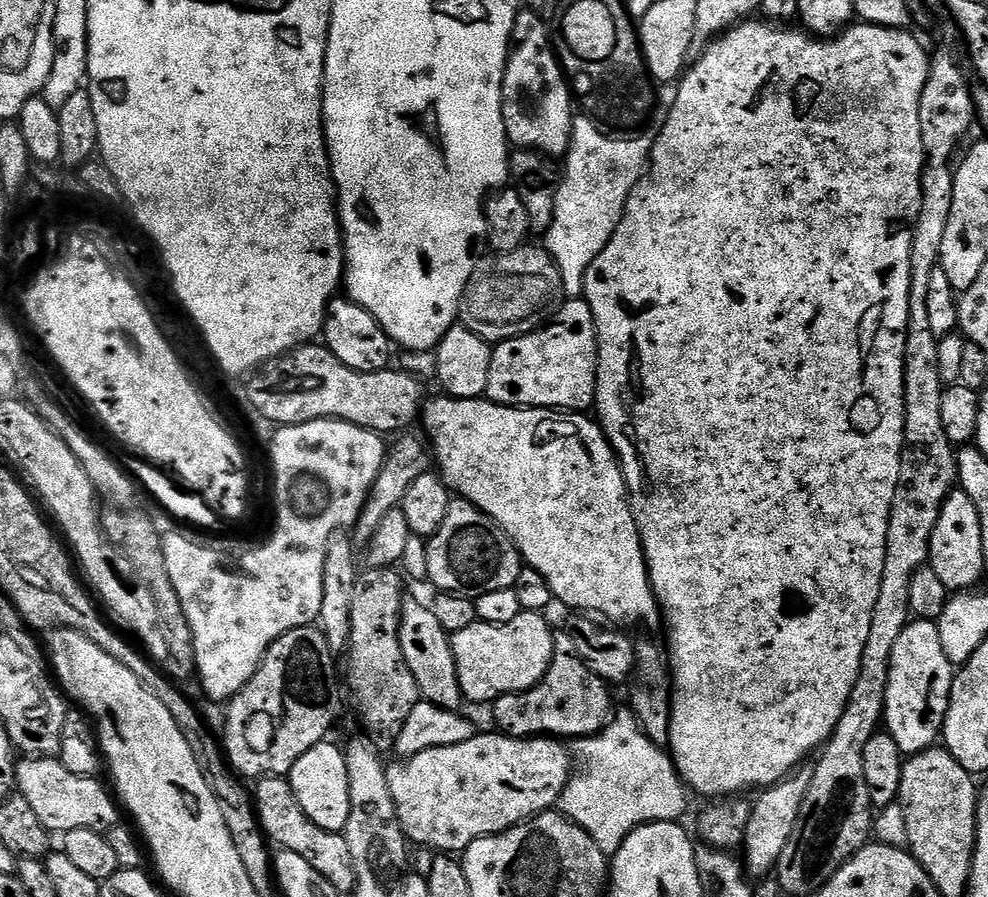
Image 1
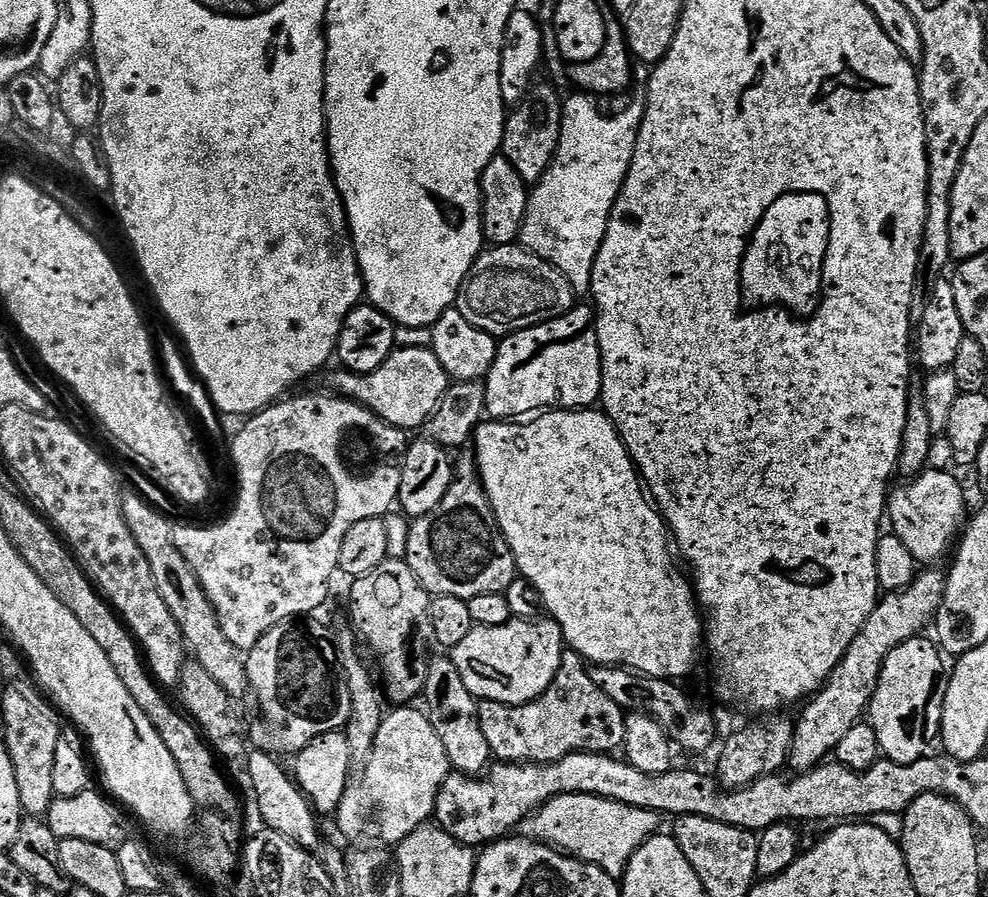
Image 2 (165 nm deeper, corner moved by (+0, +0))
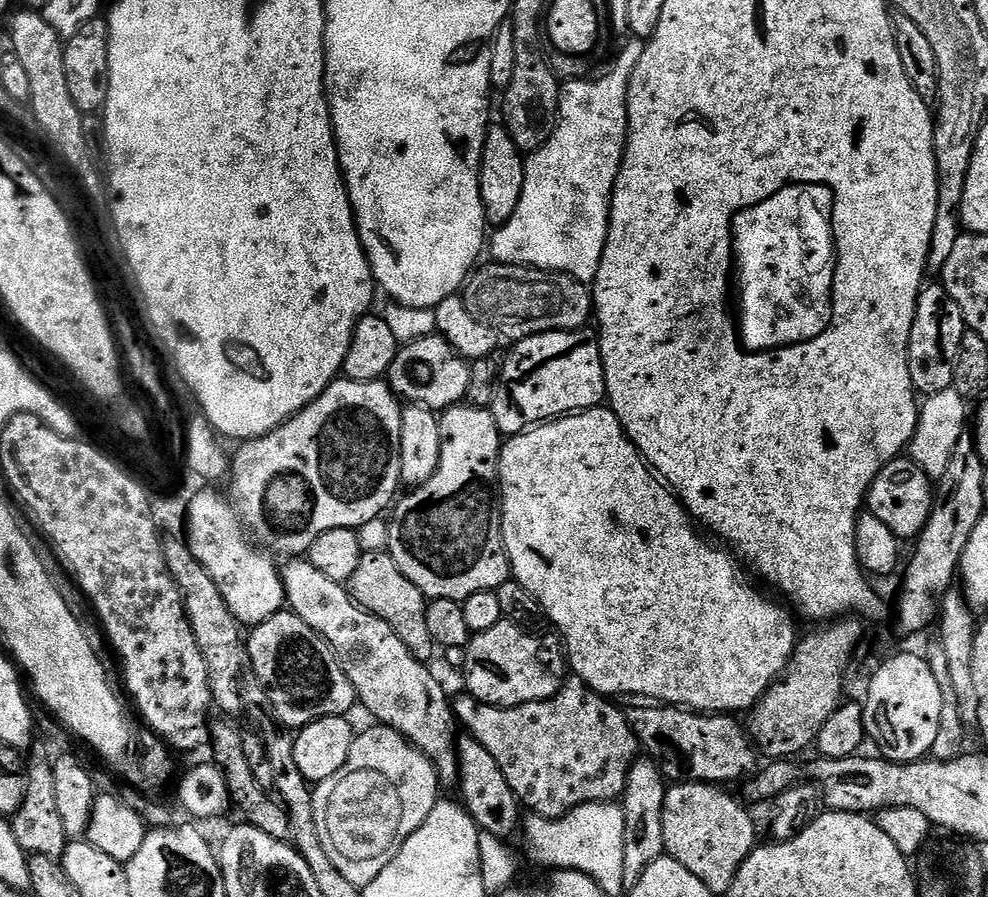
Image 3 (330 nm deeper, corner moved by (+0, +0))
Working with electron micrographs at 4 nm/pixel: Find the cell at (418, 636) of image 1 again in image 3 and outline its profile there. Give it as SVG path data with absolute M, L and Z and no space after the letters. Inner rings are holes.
M461 735L456 742L456 753L460 763L459 799L462 801L481 832L489 832L501 838L509 838L521 831L522 805L517 800L514 790L510 790L510 782L506 782L506 774L494 762L494 757L486 746L482 746L474 737Z

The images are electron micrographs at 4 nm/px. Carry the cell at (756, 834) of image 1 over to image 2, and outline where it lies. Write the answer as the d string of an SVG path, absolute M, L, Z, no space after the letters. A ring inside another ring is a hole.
M936 570L921 571L917 575L916 581L910 586L906 586L901 592L887 593L877 603L870 618L866 618L866 626L862 626L862 630L858 630L858 638L854 638L854 642L850 642L850 650L846 650L842 662L838 662L838 666L834 666L834 670L829 674L824 687L803 705L803 708L805 707L804 713L801 714L800 721L798 719L795 721L794 738L788 755L787 767L792 768L793 773L799 774L809 772L811 768L818 768L833 755L838 742L842 742L843 736L848 731L854 730L854 726L861 723L865 719L866 713L871 709L872 695L876 692L878 678L882 674L882 666L886 662L890 650L902 646L902 642L906 642L910 638L921 635L925 631L923 628L927 624L929 627L935 621L936 612L944 600L946 576L943 571L932 571Z

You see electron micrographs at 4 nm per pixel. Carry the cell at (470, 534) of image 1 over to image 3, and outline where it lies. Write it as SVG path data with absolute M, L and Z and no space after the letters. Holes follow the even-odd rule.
M464 402L447 409L440 416L442 454L438 470L418 488L401 495L391 509L386 551L398 562L398 570L422 590L425 598L450 598L463 602L470 594L495 592L510 579L508 552L504 548L504 531L500 528L498 500L494 493L500 482L502 433L488 408L473 408Z

